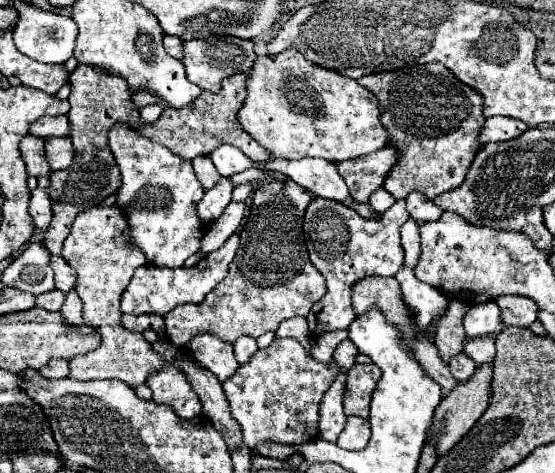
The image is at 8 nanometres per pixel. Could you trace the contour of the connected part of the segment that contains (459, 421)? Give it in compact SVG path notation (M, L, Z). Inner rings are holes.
M483 363L477 367L475 375L469 381L459 383L451 393L443 397L443 401L435 411L433 427L429 431L429 439L435 439L437 455L443 455L443 451L449 451L471 429L471 425L475 425L475 419L479 419L479 415L483 415L483 411L489 407L491 379L493 379L493 365Z

